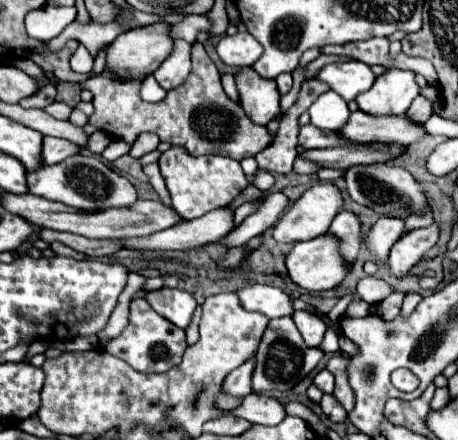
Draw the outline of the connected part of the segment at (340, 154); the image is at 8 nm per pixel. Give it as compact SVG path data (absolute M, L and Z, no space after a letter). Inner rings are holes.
M388 143L388 149L372 149L372 147L326 147L326 149L308 149L302 157L316 161L324 167L332 169L348 169L354 165L374 165L374 163L388 163L406 153L406 145Z

